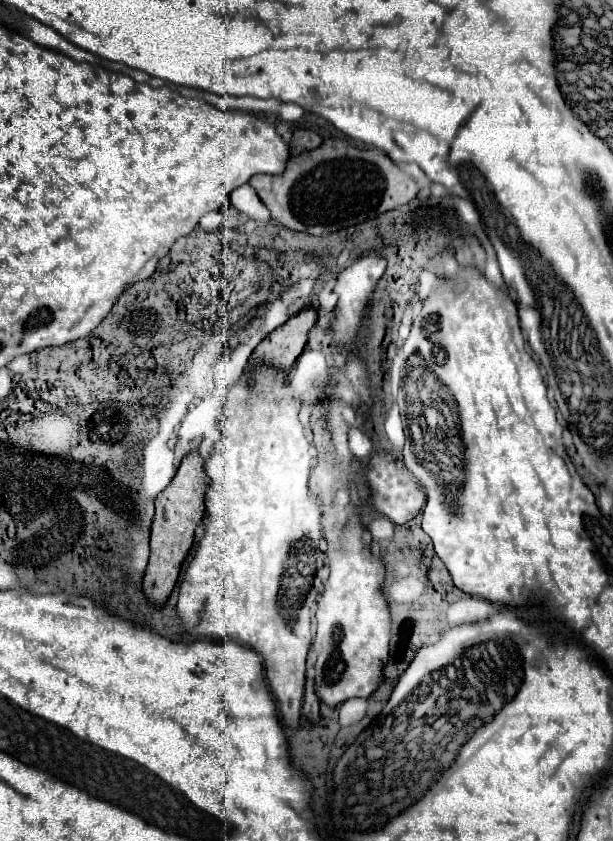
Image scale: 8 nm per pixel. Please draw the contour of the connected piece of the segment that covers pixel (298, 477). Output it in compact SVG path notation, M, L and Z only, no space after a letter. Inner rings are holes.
M257 366L249 372L253 378L245 380L243 376L231 386L229 394L227 394L227 402L223 408L223 414L219 418L219 430L221 430L221 440L215 442L215 450L211 454L211 458L205 464L205 472L209 476L209 490L205 494L205 506L207 506L207 532L201 538L201 542L197 544L197 548L193 550L193 554L187 560L185 566L185 574L179 586L179 602L177 602L177 612L187 628L189 634L193 636L213 636L213 638L231 638L231 640L239 640L243 644L249 644L255 652L259 652L265 660L265 674L267 680L271 684L271 692L277 698L279 704L279 714L283 718L283 722L291 728L297 728L299 722L299 714L301 714L301 700L303 700L303 686L305 686L305 658L307 658L307 650L309 650L309 642L311 642L311 634L297 634L297 630L301 630L301 622L297 622L297 626L285 626L285 622L281 622L281 614L277 614L277 606L273 606L273 598L277 598L277 586L281 586L281 582L285 582L287 576L287 560L285 558L321 558L321 552L317 550L317 542L321 538L321 508L319 502L315 500L315 496L309 492L309 474L311 468L315 464L315 456L311 452L311 442L305 436L305 426L299 420L299 410L301 410L301 402L297 398L289 398L283 400L283 390L287 386L287 370L271 370L271 366Z

